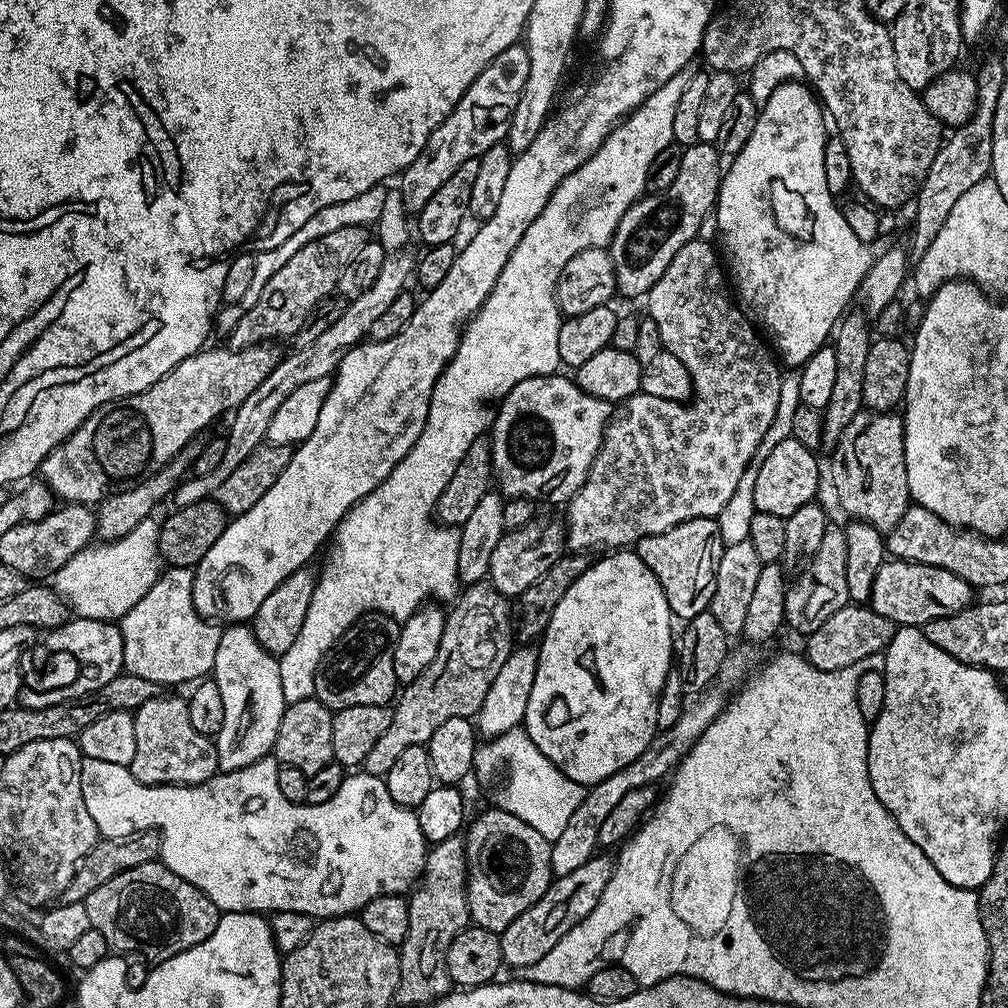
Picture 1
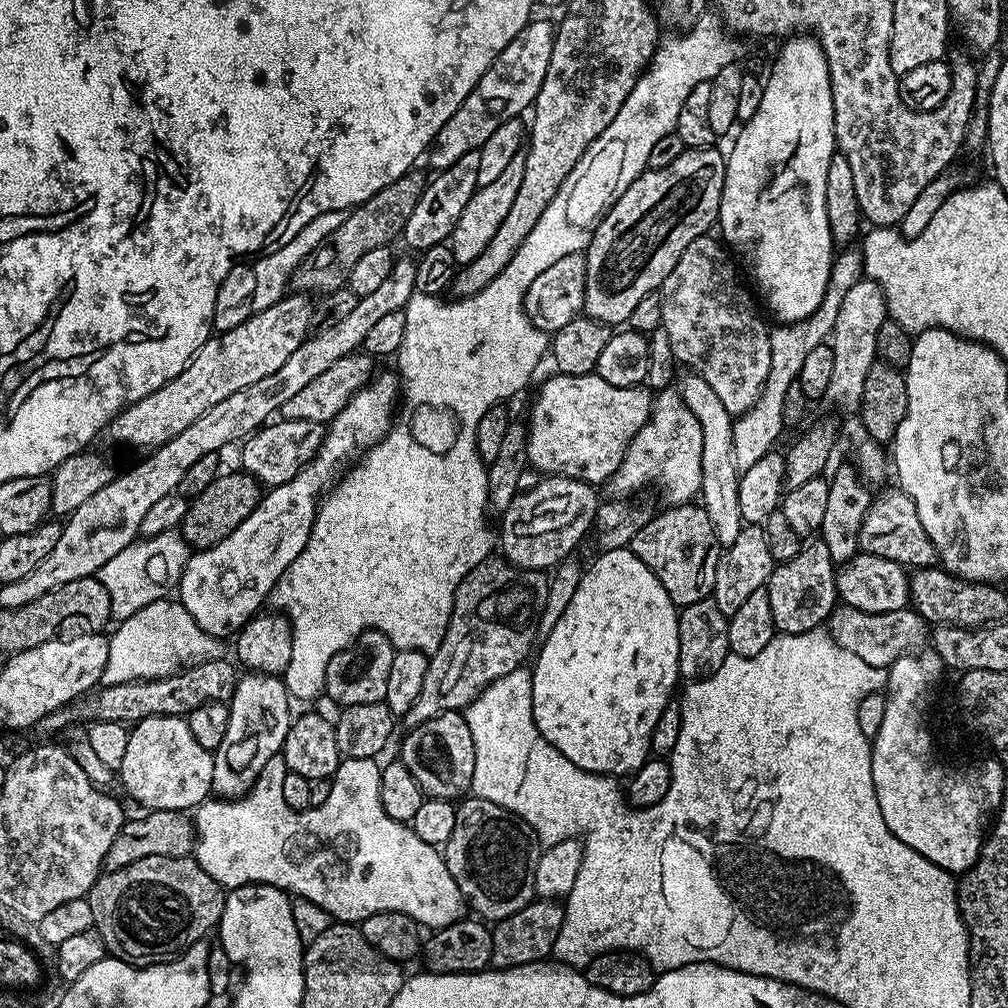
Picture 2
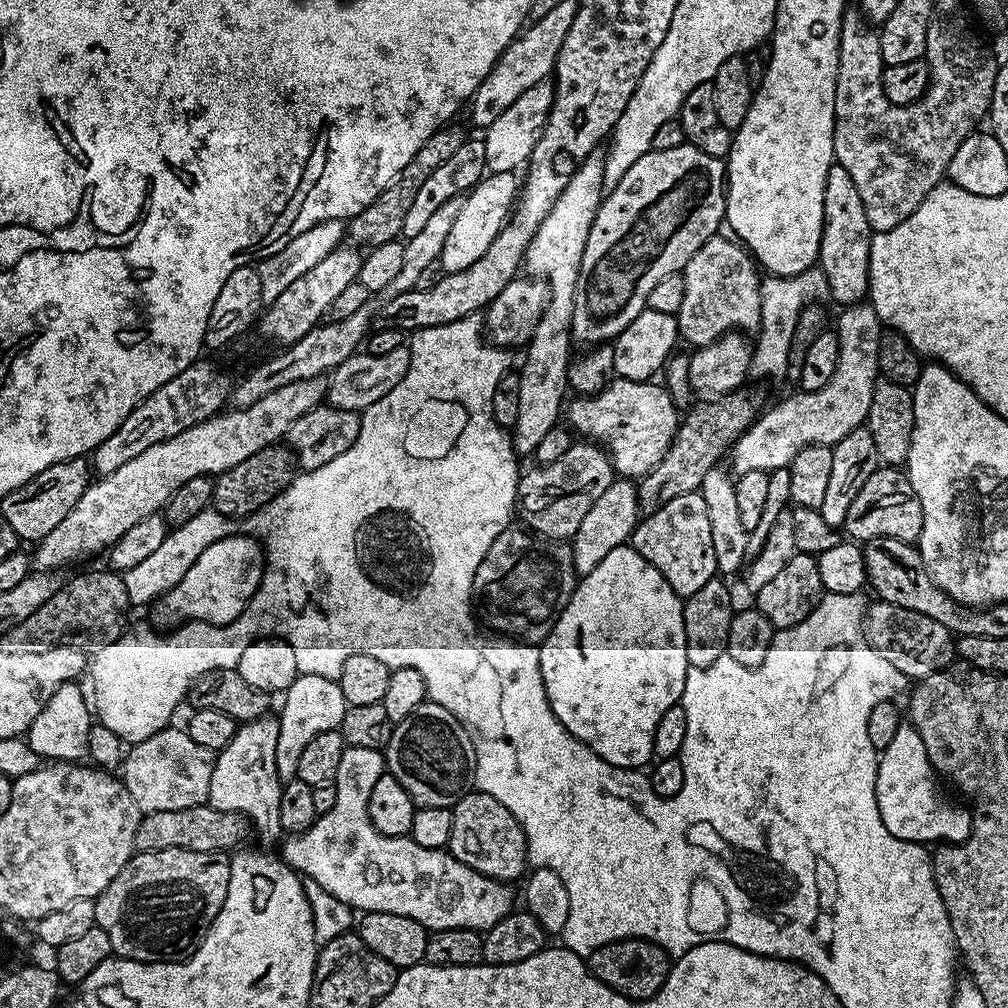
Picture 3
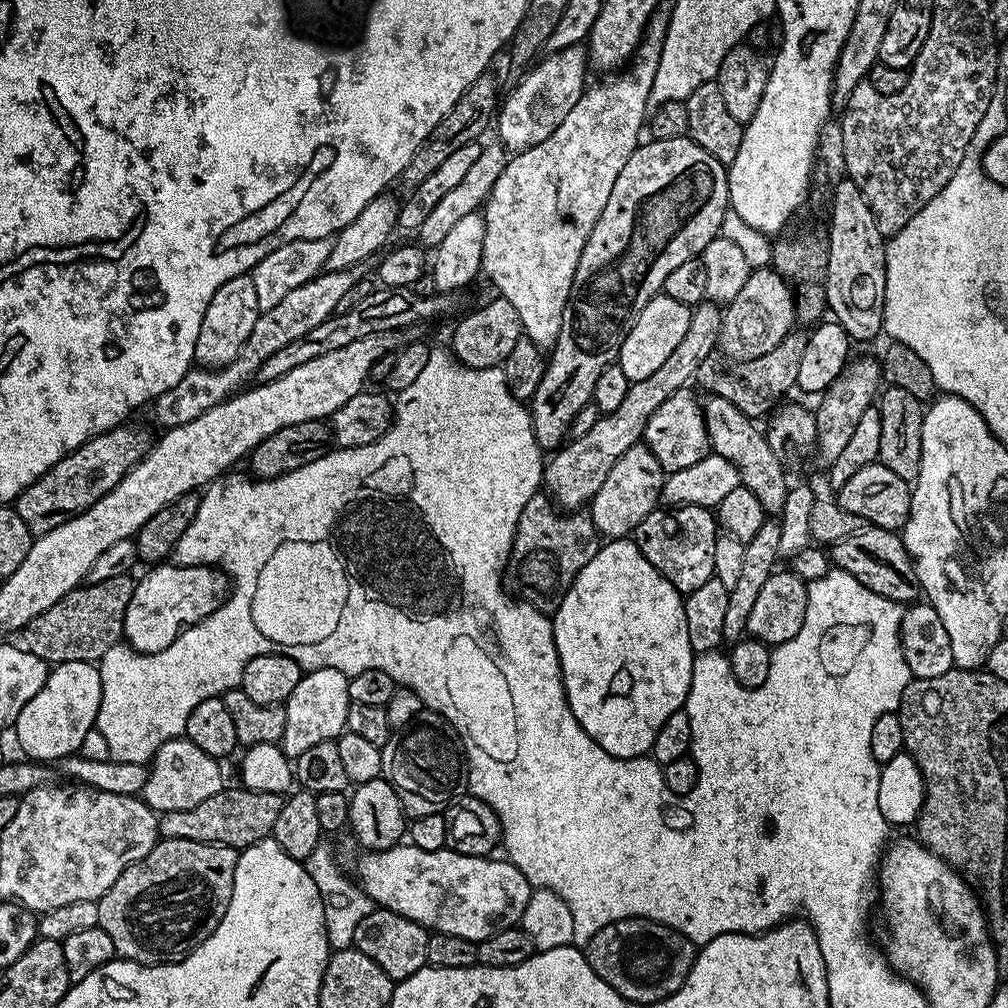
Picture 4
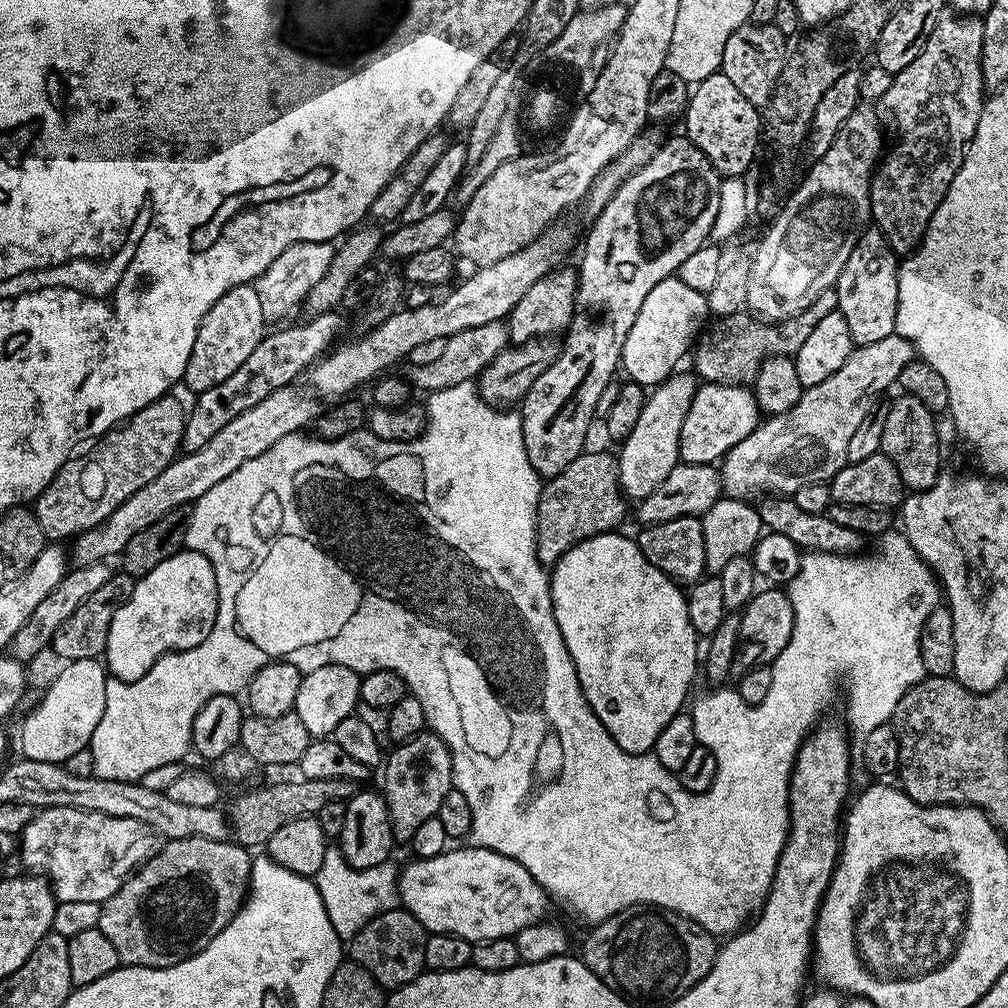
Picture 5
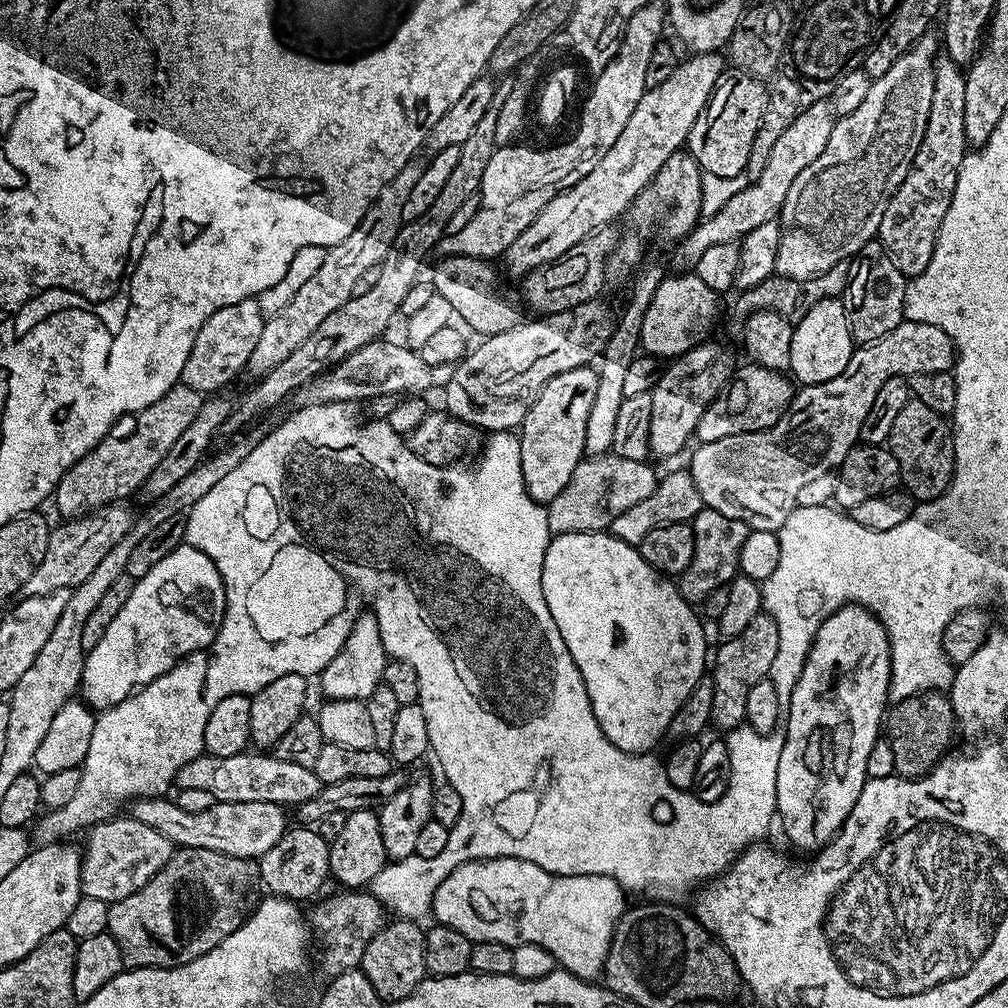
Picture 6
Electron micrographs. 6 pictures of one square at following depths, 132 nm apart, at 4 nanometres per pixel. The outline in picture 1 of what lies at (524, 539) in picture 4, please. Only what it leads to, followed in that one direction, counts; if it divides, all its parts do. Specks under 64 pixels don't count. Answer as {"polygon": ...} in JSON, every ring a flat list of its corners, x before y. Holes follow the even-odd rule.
{"polygon":[[490,582,467,585,459,593,458,599,452,606,452,612,450,608,444,621,442,642,438,646,438,654,434,654,434,662,426,666,426,670,413,684,403,685,392,708,390,727,383,732,382,738,378,738,374,750,366,754,362,768,372,776,381,778,385,776,390,766,394,766,394,761,408,747,419,744,427,745,428,739,432,737,434,730,438,730,438,726,442,726,442,722,447,722,449,718,475,717,476,712,482,706,482,698,486,698,486,690,490,690,490,682,494,682,498,670,502,670,502,662,506,662,506,658,512,653,514,608,509,597,503,596]]}

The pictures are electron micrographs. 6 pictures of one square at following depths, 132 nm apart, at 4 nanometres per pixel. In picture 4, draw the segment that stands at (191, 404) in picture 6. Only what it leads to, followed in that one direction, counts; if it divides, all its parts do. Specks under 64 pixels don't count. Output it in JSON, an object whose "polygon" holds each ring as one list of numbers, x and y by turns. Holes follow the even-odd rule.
{"polygon":[[117,426,87,440,76,451,62,457,51,470,39,476,25,492,16,497,15,510,33,534,46,534,71,516,78,516,94,506,98,498,114,490,124,475,143,460,154,443,153,437,148,437,144,428,128,427]]}

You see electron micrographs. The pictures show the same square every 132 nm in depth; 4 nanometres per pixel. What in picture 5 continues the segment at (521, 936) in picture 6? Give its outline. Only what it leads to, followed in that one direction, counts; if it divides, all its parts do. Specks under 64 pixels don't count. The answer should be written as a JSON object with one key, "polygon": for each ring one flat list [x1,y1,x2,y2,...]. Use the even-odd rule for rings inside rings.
{"polygon":[[464,846,453,847,434,858,413,859,413,864,406,865,399,873,399,903,407,912,414,914,418,922,422,922,425,932,429,934,451,932,454,936,473,942,503,936,514,938,522,930,526,930,526,926,539,924,549,915,549,893,544,891,539,880,533,878,530,870,526,870,511,856,503,856,489,848,460,847]]}

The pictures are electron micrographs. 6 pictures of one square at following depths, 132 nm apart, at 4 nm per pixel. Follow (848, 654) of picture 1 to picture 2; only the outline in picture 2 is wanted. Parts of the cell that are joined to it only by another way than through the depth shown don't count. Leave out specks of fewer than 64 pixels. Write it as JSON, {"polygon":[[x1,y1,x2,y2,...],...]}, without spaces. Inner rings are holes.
{"polygon":[[837,607,826,624,827,631,850,654,858,654,862,662,875,668,888,668,907,652,915,652,930,636,929,625,911,607,890,610,890,614,870,614,866,610]]}

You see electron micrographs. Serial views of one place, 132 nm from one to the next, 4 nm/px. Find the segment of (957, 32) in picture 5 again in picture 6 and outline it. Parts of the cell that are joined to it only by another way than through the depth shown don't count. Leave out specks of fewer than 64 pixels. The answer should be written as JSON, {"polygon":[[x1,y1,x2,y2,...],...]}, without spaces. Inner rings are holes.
{"polygon":[[944,58,935,65,933,101,925,137,918,152,896,192,890,197,882,214,879,243,888,253,890,262,898,266,905,278,922,274,934,258,934,246,938,242,938,230,950,202,954,198,954,186,958,182,958,170,962,166,969,147,966,138,966,122,962,122,962,110,966,107,966,82,961,65]]}

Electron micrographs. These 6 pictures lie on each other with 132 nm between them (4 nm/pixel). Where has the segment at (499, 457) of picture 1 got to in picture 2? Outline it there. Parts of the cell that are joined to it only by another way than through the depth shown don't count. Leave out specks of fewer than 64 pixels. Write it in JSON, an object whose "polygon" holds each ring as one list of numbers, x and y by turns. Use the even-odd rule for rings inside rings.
{"polygon":[[552,374,541,386,532,404,532,421,526,424,529,465,545,477,569,476,593,486,603,485,612,479,632,439,651,418,651,395,647,387,612,386,597,374]]}

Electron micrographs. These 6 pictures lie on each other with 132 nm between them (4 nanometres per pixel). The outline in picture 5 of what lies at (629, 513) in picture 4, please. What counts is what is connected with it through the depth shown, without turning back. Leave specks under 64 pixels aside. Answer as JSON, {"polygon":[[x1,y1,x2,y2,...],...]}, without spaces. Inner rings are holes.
{"polygon":[[677,371,651,389,642,406,642,414,638,414,638,423,619,445,616,465,620,475,620,491,629,501,639,502,654,494,654,490,666,482,670,470,681,463,682,422,686,418,686,410,690,410,690,402,694,402,698,387,697,377,691,371,682,371]]}

